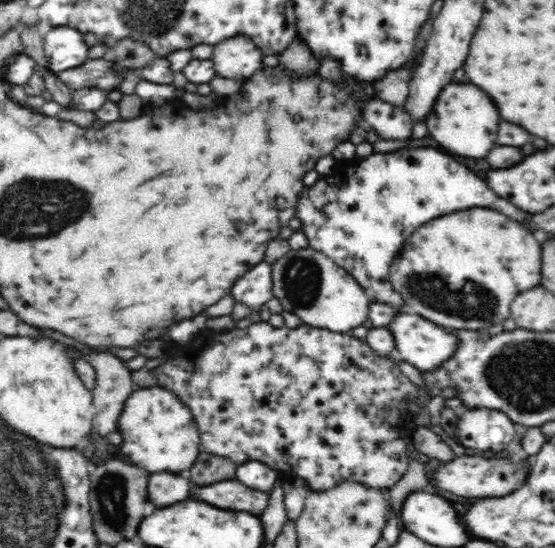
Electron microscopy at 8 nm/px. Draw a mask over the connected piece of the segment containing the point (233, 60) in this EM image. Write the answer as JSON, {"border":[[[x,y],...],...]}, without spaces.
{"border":[[[237,35],[213,47],[213,63],[217,75],[227,79],[245,79],[263,68],[264,54],[260,47],[245,35]]]}

